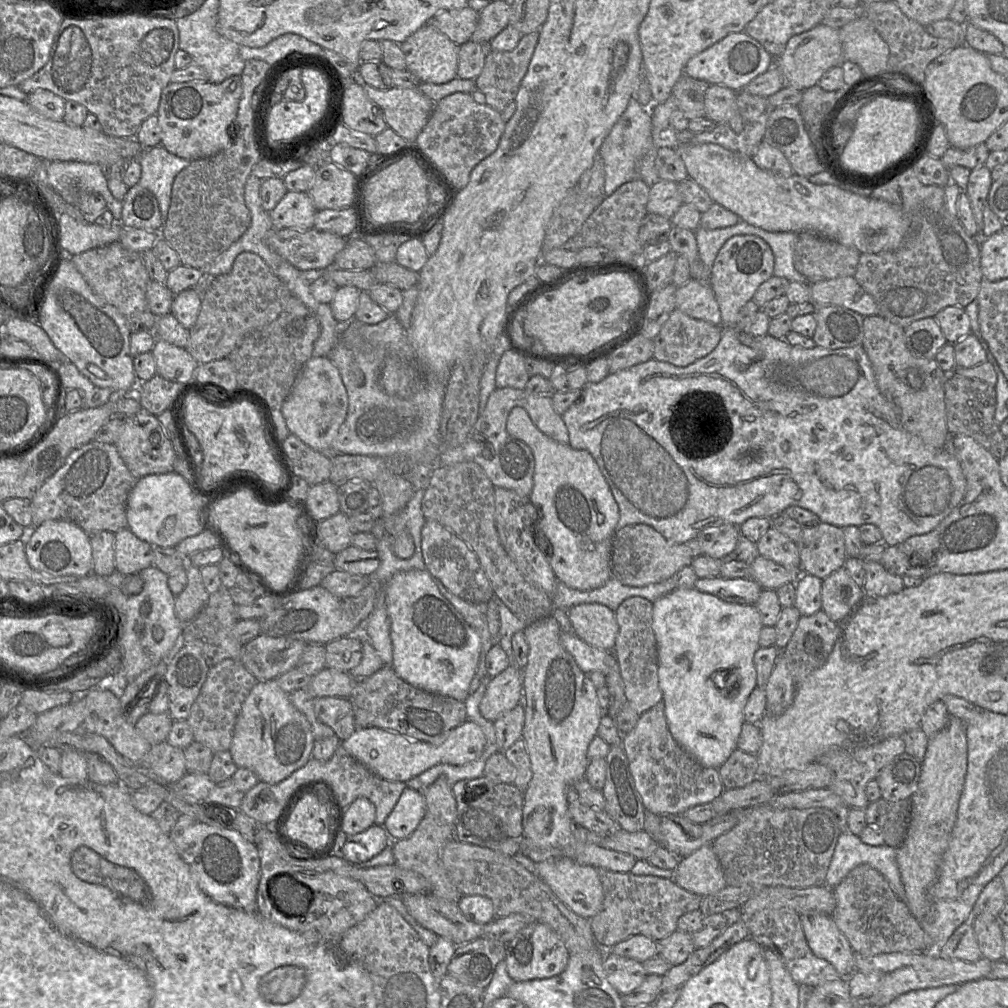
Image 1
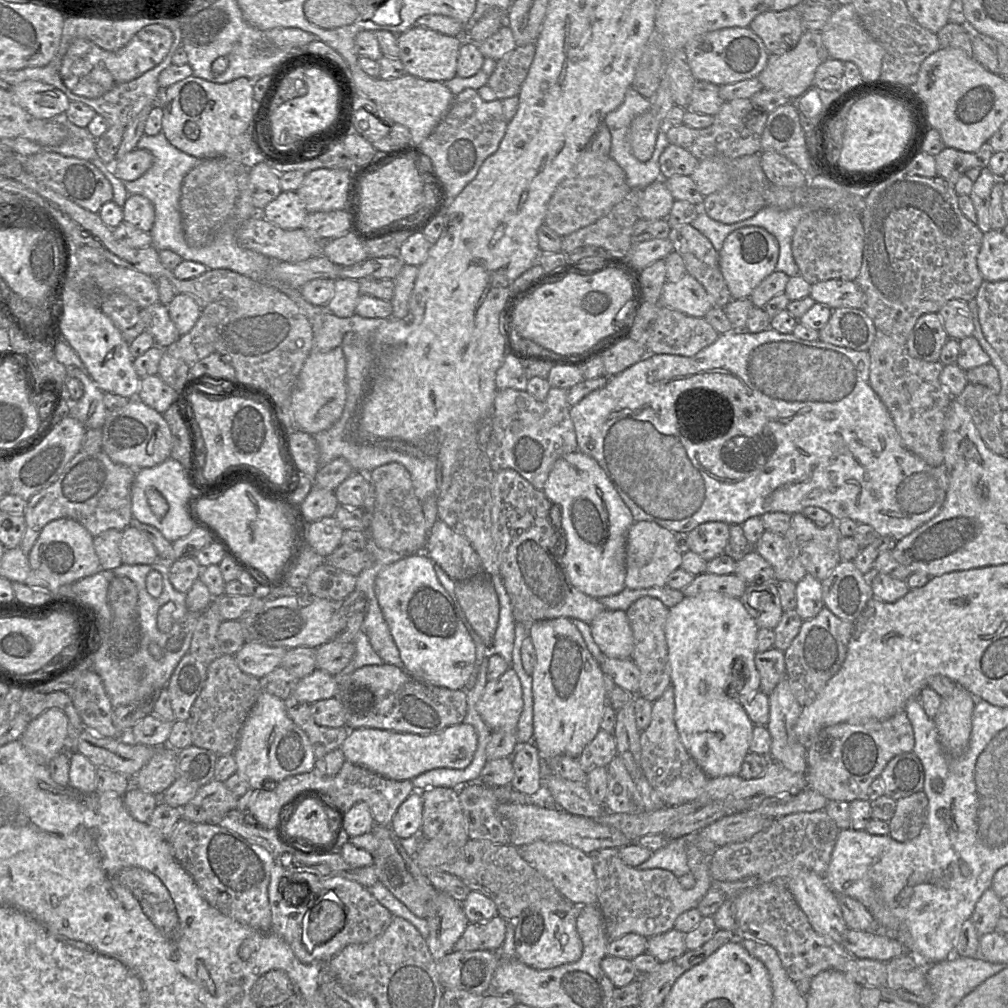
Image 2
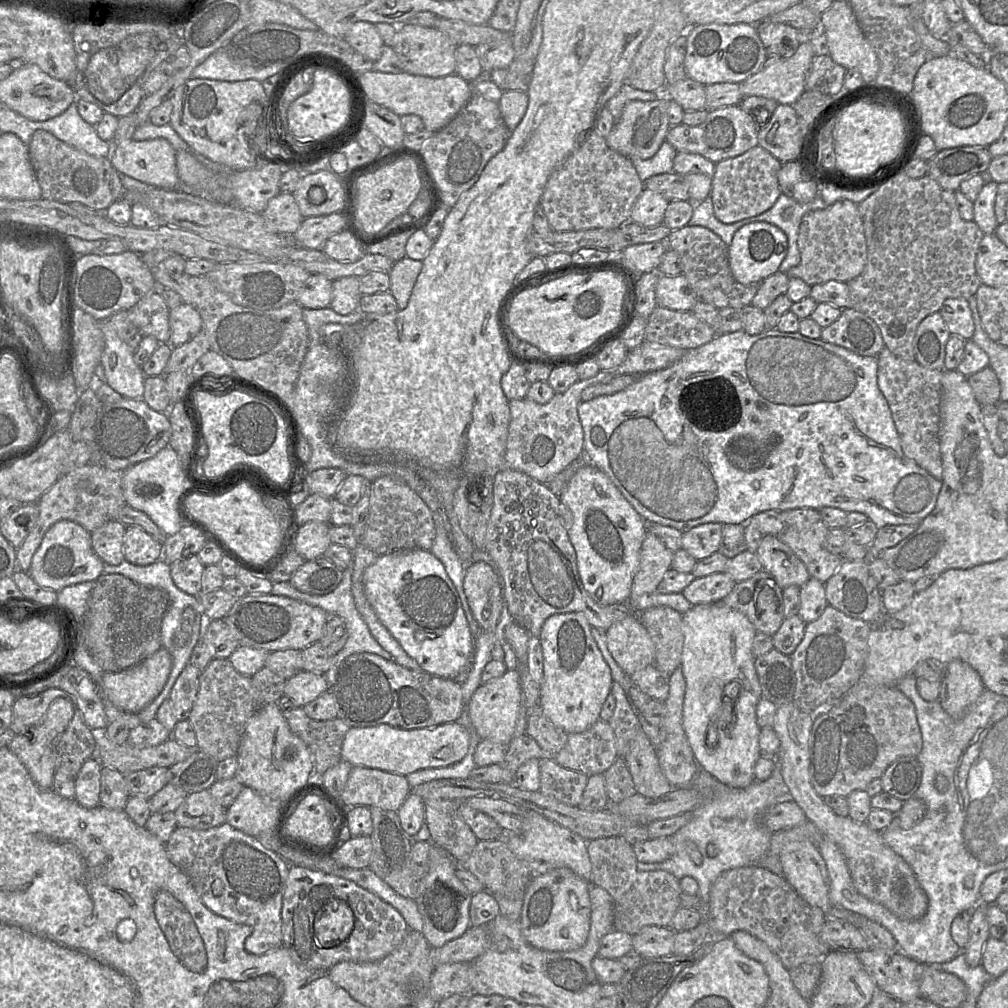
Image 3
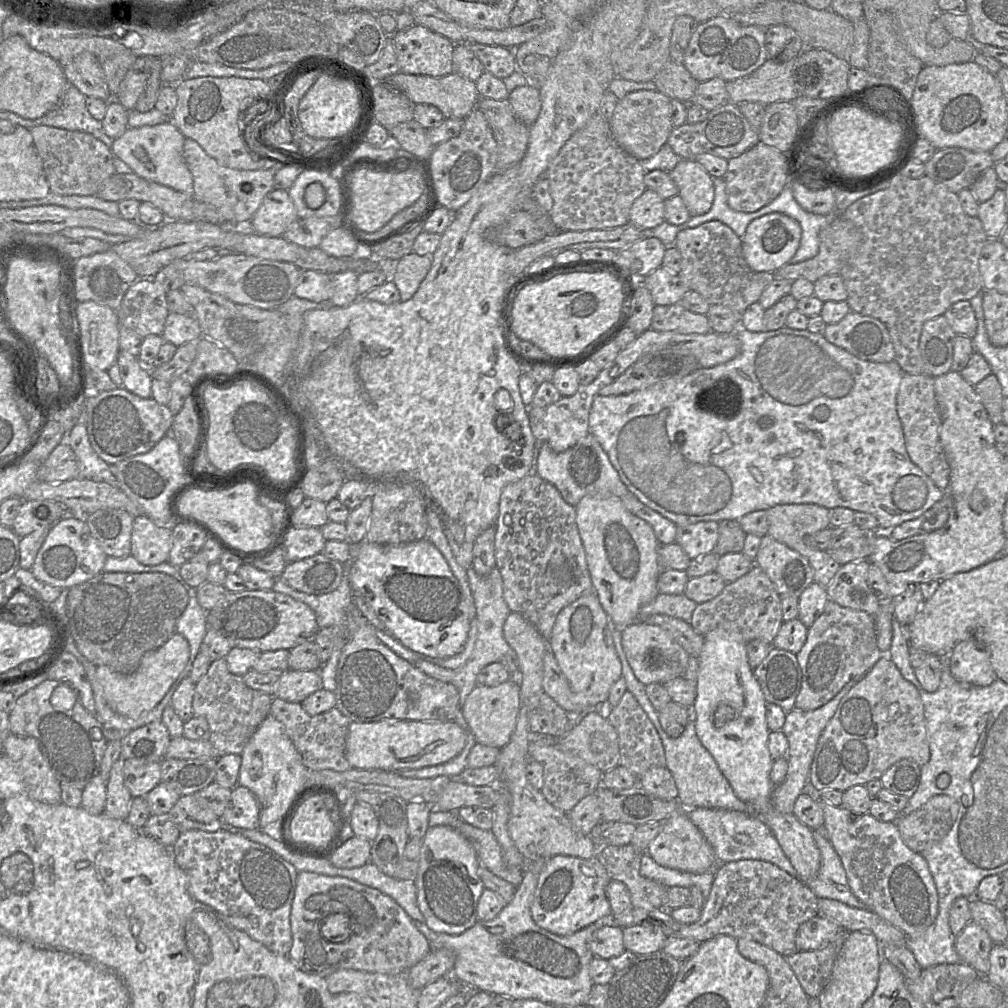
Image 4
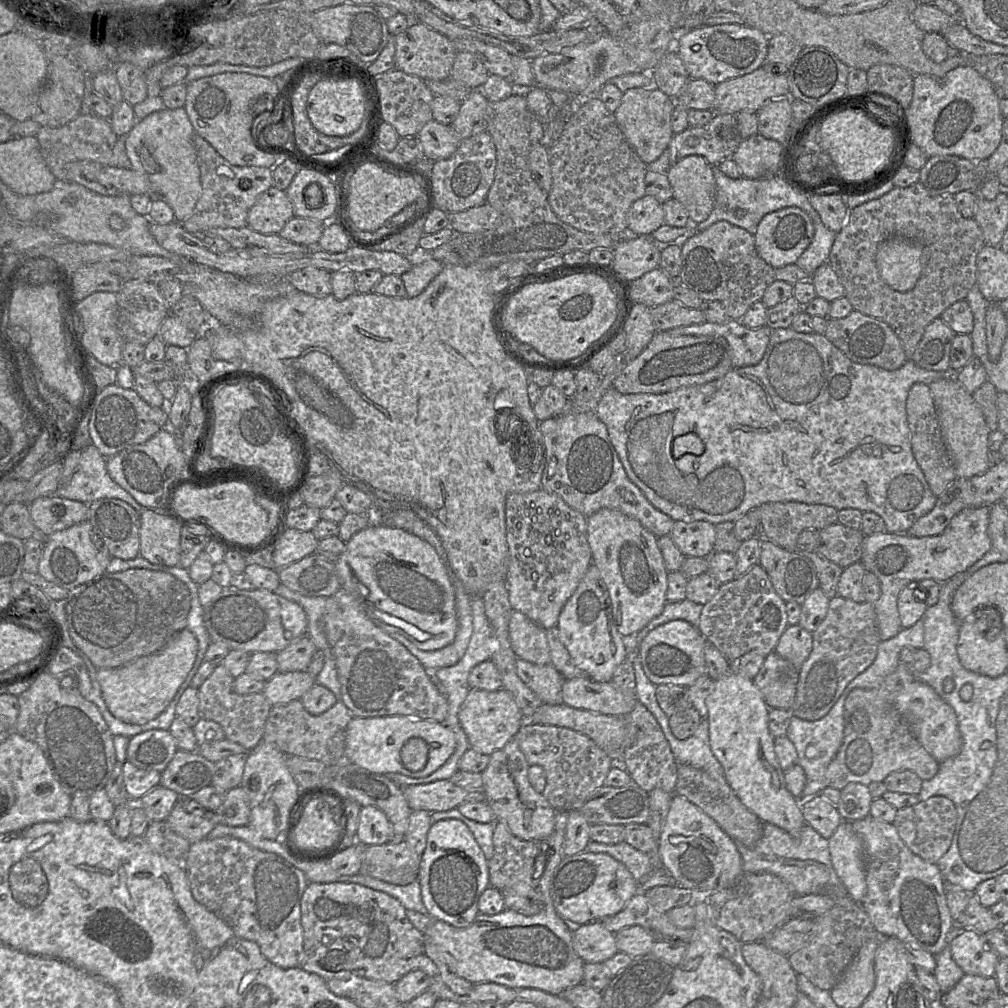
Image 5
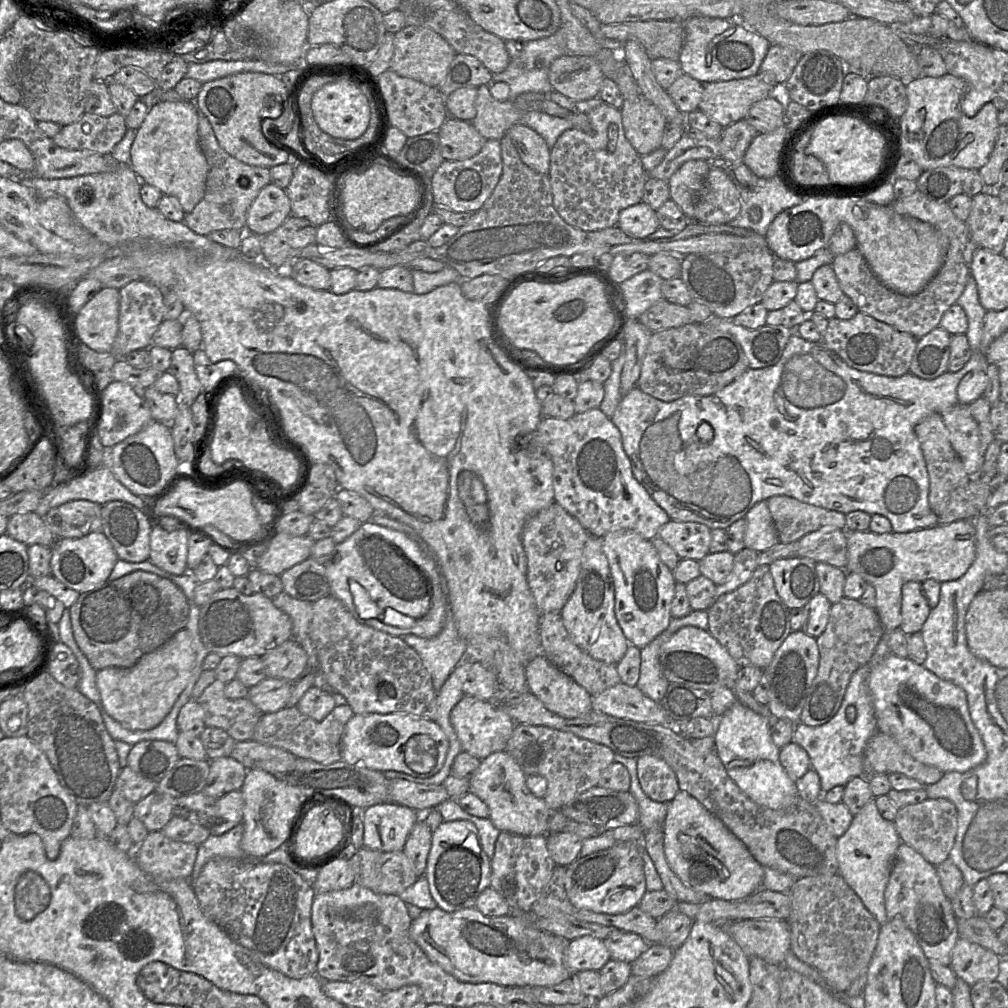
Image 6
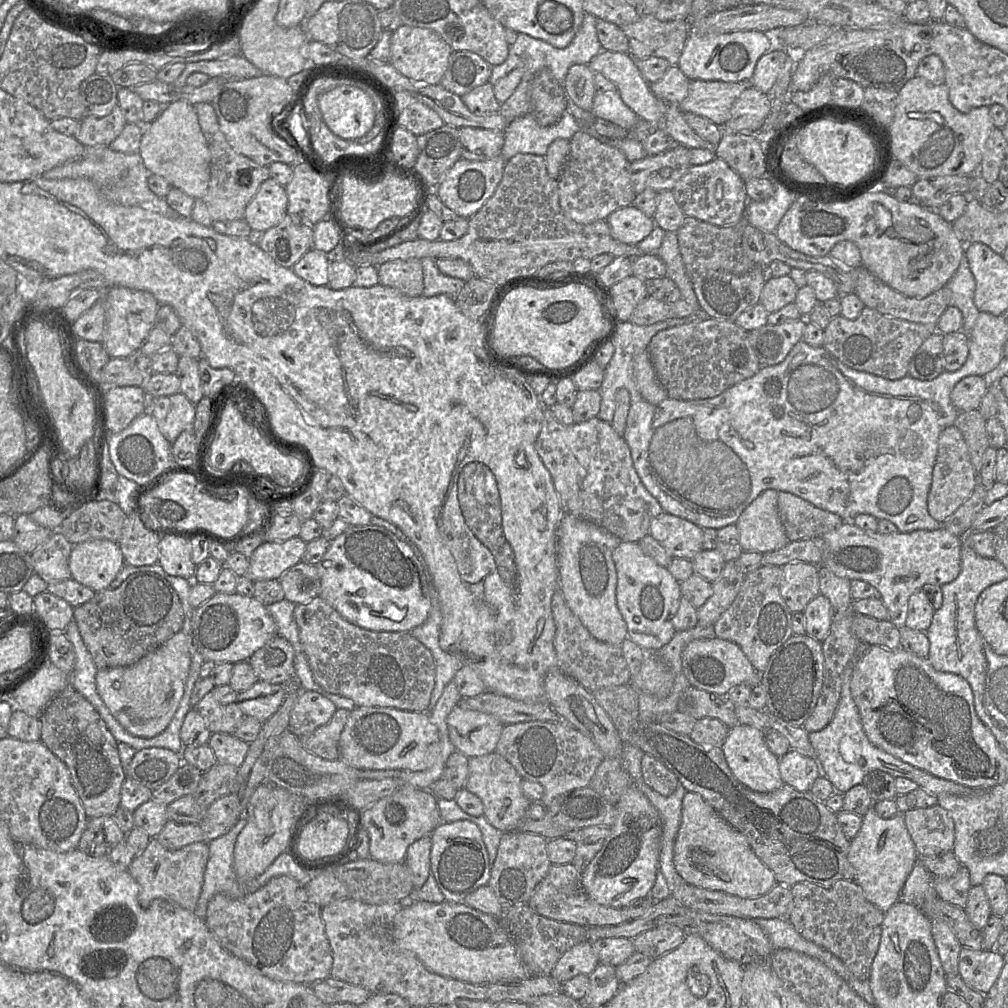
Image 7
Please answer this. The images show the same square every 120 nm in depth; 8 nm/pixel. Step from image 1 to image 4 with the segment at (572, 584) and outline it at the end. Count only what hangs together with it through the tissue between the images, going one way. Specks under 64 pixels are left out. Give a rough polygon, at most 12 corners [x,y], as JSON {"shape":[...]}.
{"shape":[[612,494],[575,506],[592,591],[618,630],[659,594],[652,527]]}

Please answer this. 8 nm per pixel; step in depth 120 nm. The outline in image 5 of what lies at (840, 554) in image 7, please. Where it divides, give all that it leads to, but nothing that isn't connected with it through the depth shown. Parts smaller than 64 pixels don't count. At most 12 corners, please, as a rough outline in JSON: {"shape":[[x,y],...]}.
{"shape":[[989,507],[963,509],[937,536],[865,537],[881,641],[902,629],[897,601],[989,551]]}

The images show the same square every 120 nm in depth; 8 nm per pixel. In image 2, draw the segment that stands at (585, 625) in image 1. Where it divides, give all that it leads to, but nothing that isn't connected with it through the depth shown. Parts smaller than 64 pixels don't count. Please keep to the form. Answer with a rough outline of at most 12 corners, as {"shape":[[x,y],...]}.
{"shape":[[605,609],[589,626],[606,657],[631,658],[626,612]]}

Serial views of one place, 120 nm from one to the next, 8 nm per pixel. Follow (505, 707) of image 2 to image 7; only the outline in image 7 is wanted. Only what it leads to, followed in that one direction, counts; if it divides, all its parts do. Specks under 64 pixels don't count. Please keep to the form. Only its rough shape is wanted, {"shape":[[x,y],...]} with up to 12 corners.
{"shape":[[456,706],[447,717],[455,751],[493,753],[504,725]]}

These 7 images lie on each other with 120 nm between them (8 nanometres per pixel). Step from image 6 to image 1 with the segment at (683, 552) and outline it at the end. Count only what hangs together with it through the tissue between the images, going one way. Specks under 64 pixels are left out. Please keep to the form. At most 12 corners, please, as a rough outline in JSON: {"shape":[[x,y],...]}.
{"shape":[[739,526],[704,529],[702,555],[725,560],[735,549]]}

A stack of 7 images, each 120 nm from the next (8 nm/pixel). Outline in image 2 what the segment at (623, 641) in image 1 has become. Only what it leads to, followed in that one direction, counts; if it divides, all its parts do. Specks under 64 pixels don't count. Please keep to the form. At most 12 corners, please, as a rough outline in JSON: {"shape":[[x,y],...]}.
{"shape":[[640,597],[626,611],[640,671],[652,703],[671,684],[665,636],[669,608]]}

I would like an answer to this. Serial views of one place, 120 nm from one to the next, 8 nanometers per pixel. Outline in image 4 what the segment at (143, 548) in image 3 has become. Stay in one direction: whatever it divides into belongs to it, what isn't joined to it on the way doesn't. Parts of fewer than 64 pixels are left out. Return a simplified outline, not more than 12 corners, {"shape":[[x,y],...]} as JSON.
{"shape":[[134,518],[131,552],[144,565],[167,562],[172,524]]}

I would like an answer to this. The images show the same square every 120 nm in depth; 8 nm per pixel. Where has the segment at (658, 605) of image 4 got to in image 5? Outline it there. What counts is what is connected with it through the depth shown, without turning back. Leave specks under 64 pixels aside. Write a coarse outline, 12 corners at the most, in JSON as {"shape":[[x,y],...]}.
{"shape":[[687,598],[667,602],[637,633],[638,647],[651,630],[673,620],[698,628],[703,605]]}

